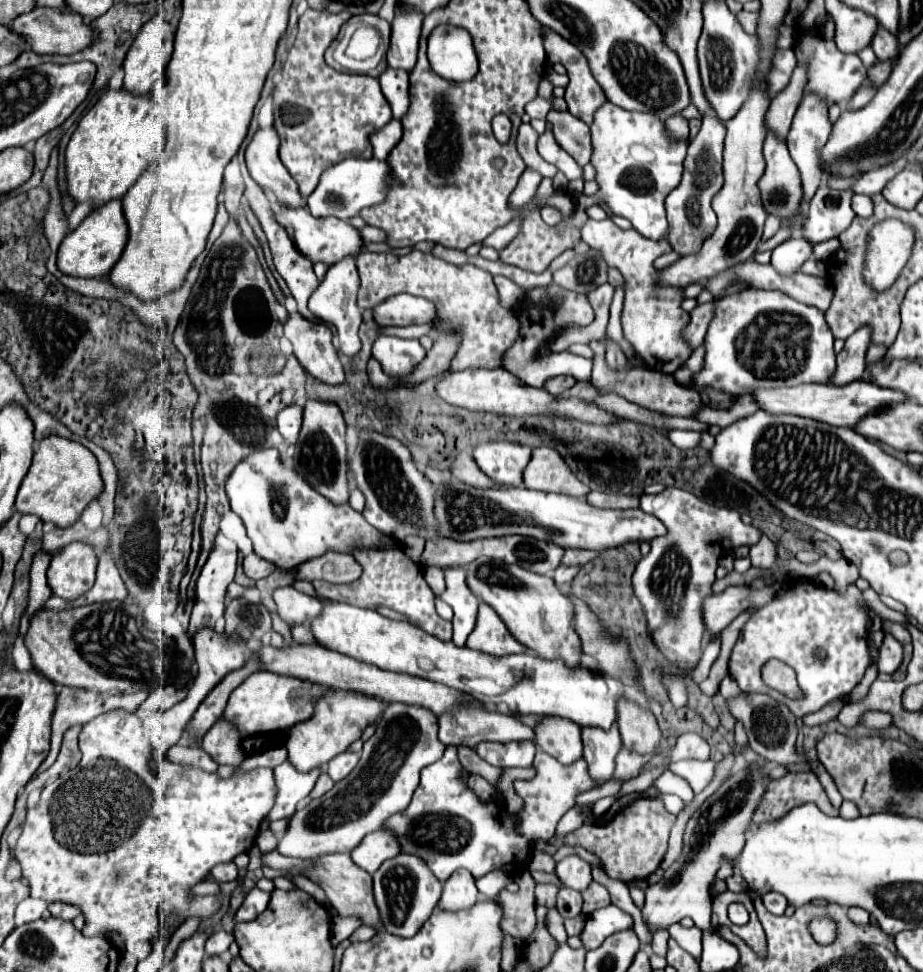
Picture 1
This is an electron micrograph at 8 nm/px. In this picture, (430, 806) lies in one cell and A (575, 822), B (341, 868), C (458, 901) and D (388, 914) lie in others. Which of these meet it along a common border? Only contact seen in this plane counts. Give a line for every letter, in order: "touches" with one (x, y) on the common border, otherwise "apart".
A: touches (560, 819)
B: apart
C: touches (460, 869)
D: touches (425, 863)

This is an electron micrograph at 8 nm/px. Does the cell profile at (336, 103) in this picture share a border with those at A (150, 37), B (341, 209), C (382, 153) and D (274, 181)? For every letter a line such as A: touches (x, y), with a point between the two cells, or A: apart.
A: apart
B: touches (334, 165)
C: touches (377, 132)
D: touches (285, 166)

